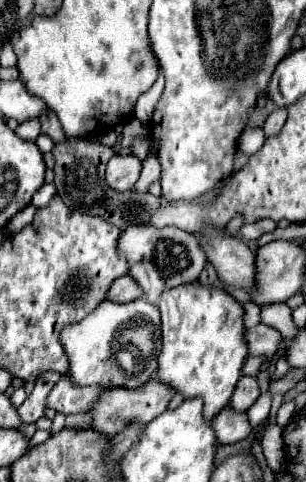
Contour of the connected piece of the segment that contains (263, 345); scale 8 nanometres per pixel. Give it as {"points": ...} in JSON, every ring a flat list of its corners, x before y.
{"points":[[259,323,253,329,245,329,245,343,247,343,249,355,271,357,277,351,279,341,281,341,279,331,265,323]]}

